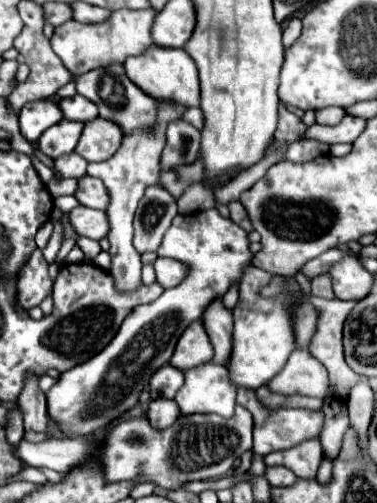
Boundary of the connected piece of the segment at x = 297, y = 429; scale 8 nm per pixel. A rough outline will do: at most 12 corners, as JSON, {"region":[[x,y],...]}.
{"region":[[237,391],[253,415],[253,455],[319,439],[323,411],[269,411]]}

